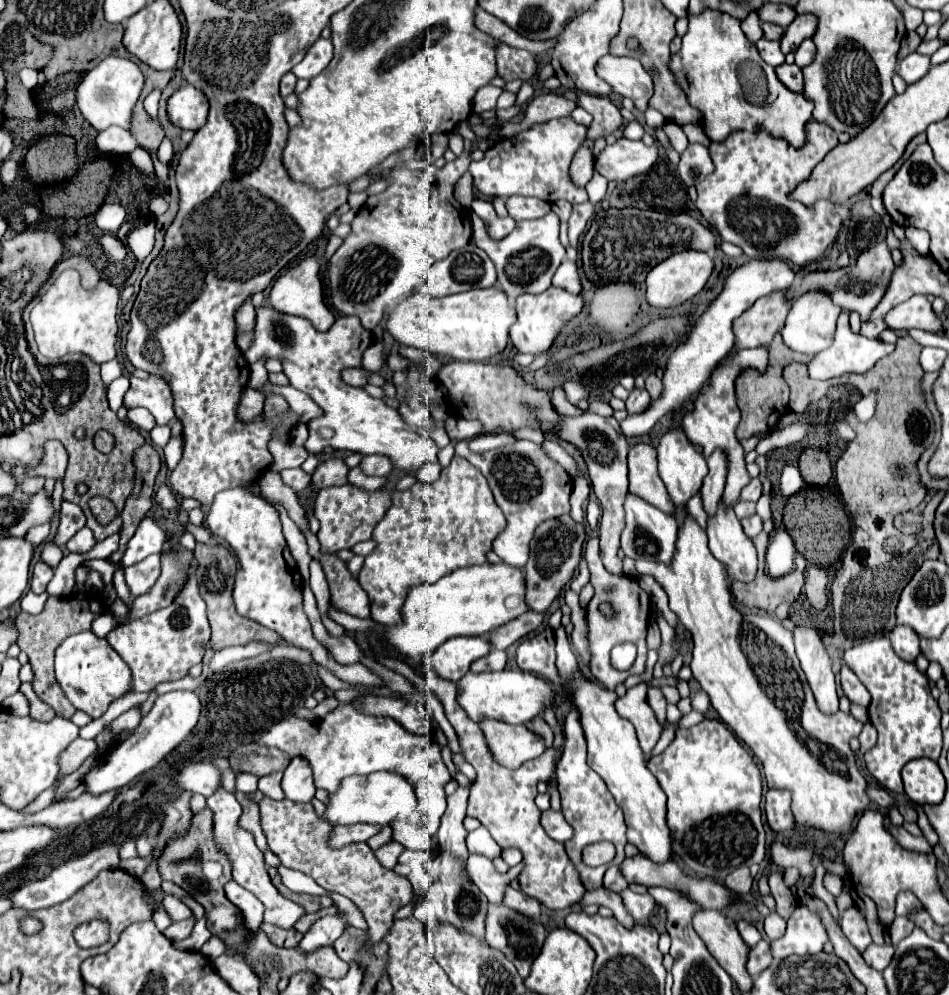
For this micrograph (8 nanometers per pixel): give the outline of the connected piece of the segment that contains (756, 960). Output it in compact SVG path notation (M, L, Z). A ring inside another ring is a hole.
M760 940L752 950L750 950L750 958L748 958L748 972L752 974L752 978L756 978L760 972L764 972L764 968L768 968L772 964L772 952L770 952L770 942Z

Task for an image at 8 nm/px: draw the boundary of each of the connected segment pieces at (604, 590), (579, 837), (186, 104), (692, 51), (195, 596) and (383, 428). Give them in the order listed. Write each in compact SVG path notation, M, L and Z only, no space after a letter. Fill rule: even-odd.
M592 536L588 542L586 542L586 552L584 552L584 558L588 562L588 570L590 570L590 584L594 586L596 594L594 598L590 600L588 604L588 612L586 612L586 622L588 622L588 638L590 638L590 670L592 676L602 684L606 686L608 690L616 690L618 684L622 684L628 676L632 674L644 674L646 670L647 659L647 629L648 629L648 616L650 616L650 598L648 594L640 588L638 580L636 578L630 578L630 576L616 576L616 574L610 574L602 560L600 560L600 550L598 550L598 538ZM602 602L608 602L614 610L612 616L604 616L600 612L600 604ZM622 642L631 642L637 647L636 662L632 664L630 670L626 672L618 672L610 666L610 658L608 658L608 652L611 650L611 644L622 644Z
M573 706L566 716L566 746L564 746L564 754L558 762L556 774L558 774L558 792L560 792L560 798L562 798L562 814L564 814L566 822L574 828L574 838L568 840L564 846L566 846L566 852L570 856L570 860L578 868L578 872L582 876L582 882L586 884L588 890L592 890L596 886L602 886L602 876L604 876L608 866L596 866L596 868L586 866L582 862L582 850L588 844L608 840L616 846L616 858L612 860L612 864L622 862L624 846L626 846L626 826L624 826L622 810L616 806L616 802L614 802L610 790L606 788L604 780L586 762L584 730L582 730L580 714L578 714L576 706Z
M192 84L178 88L168 100L168 116L182 130L200 130L208 116L208 98Z
M704 10L696 16L688 16L688 22L690 26L684 34L682 50L672 56L670 66L676 76L686 80L680 84L686 90L690 104L702 110L702 122L708 138L714 142L724 142L734 130L756 132L768 124L768 128L774 132L772 136L784 136L792 146L800 148L804 144L804 124L812 118L813 102L808 102L802 94L790 92L784 84L780 84L772 68L762 64L768 76L768 100L764 100L764 104L748 104L748 100L744 100L736 68L740 62L752 58L754 44L742 32L740 20L724 12Z
M188 574L184 588L168 608L146 618L120 624L106 636L108 644L112 644L112 648L124 658L124 662L128 662L132 670L130 692L150 692L160 682L184 678L194 664L202 662L208 638L210 624L206 618L206 604L200 596L200 584L194 574Z
M270 304L256 308L256 328L250 348L244 352L248 364L254 364L260 358L276 358L282 362L284 374L290 380L290 386L306 392L320 408L322 414L308 422L308 442L306 450L316 454L322 448L332 446L336 450L360 452L360 454L384 454L394 462L396 470L414 472L426 462L436 462L438 446L424 428L408 426L396 408L388 408L384 400L372 398L366 390L348 386L340 372L346 368L362 366L364 348L372 344L366 334L364 344L364 326L356 316L338 316L328 332L318 332L310 320L300 316L288 316L276 312Z

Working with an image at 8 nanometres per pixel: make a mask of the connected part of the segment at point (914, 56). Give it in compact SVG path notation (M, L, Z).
M912 52L902 62L898 62L898 74L908 84L918 82L928 70L930 70L930 56L924 56L924 54L918 54L918 52Z

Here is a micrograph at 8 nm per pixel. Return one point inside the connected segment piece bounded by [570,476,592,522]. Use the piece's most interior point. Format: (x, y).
(582, 489)

